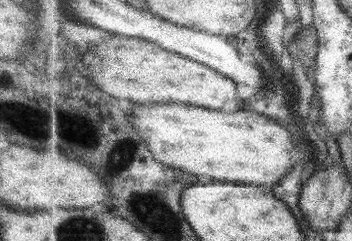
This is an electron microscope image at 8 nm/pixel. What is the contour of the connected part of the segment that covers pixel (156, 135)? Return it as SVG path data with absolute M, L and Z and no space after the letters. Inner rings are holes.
M156 103L150 106L138 106L134 112L130 110L130 127L148 143L150 153L162 164L182 168L196 176L208 176L210 180L224 182L240 182L240 185L269 186L278 185L280 180L292 170L292 152L296 142L292 142L288 134L276 120L240 108L227 114L220 110L192 106L184 103Z

